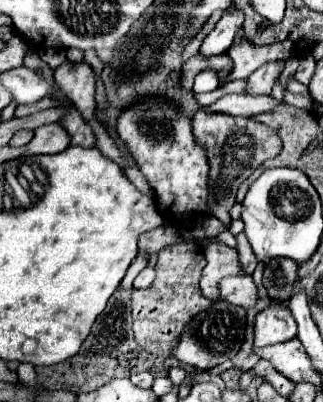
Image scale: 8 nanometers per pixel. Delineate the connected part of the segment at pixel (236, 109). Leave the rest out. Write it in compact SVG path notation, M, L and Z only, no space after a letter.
M226 94L220 100L216 100L214 104L208 106L210 112L224 112L224 114L232 114L232 116L258 116L258 114L266 114L276 110L278 106L282 106L284 102L278 102L272 96L252 96L252 94Z

